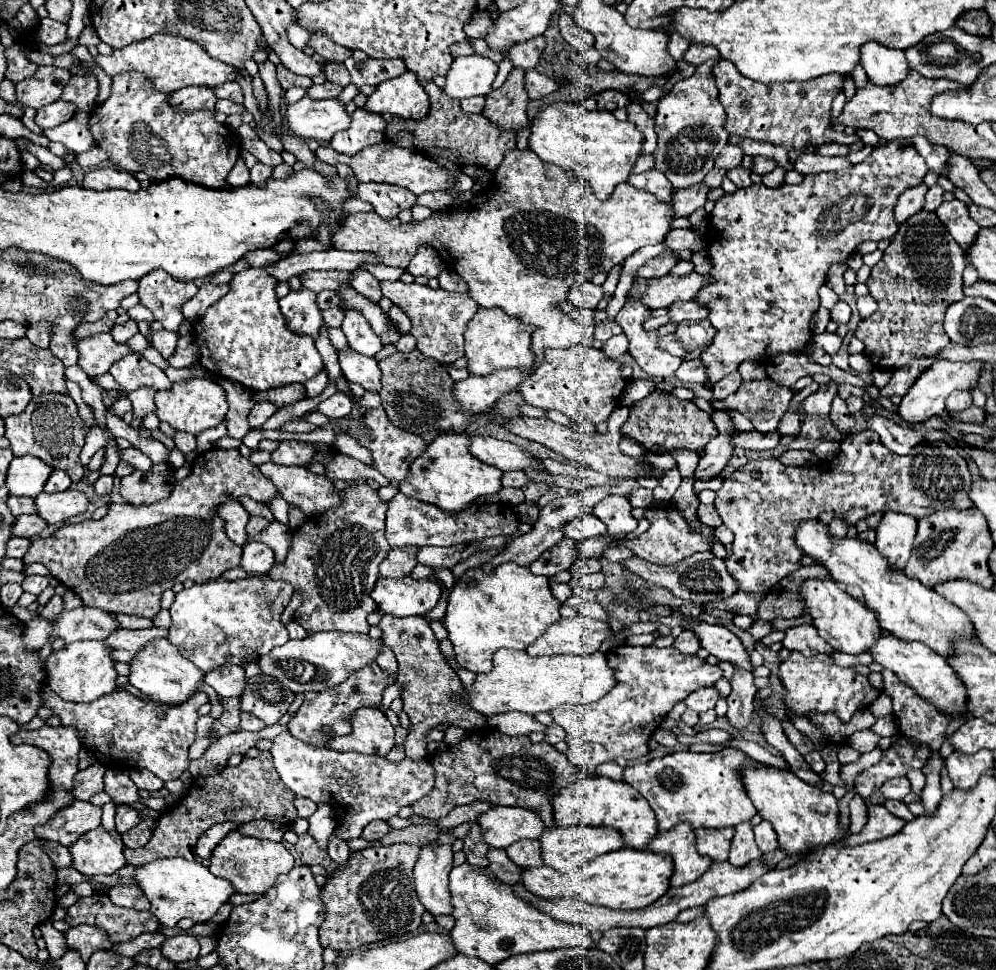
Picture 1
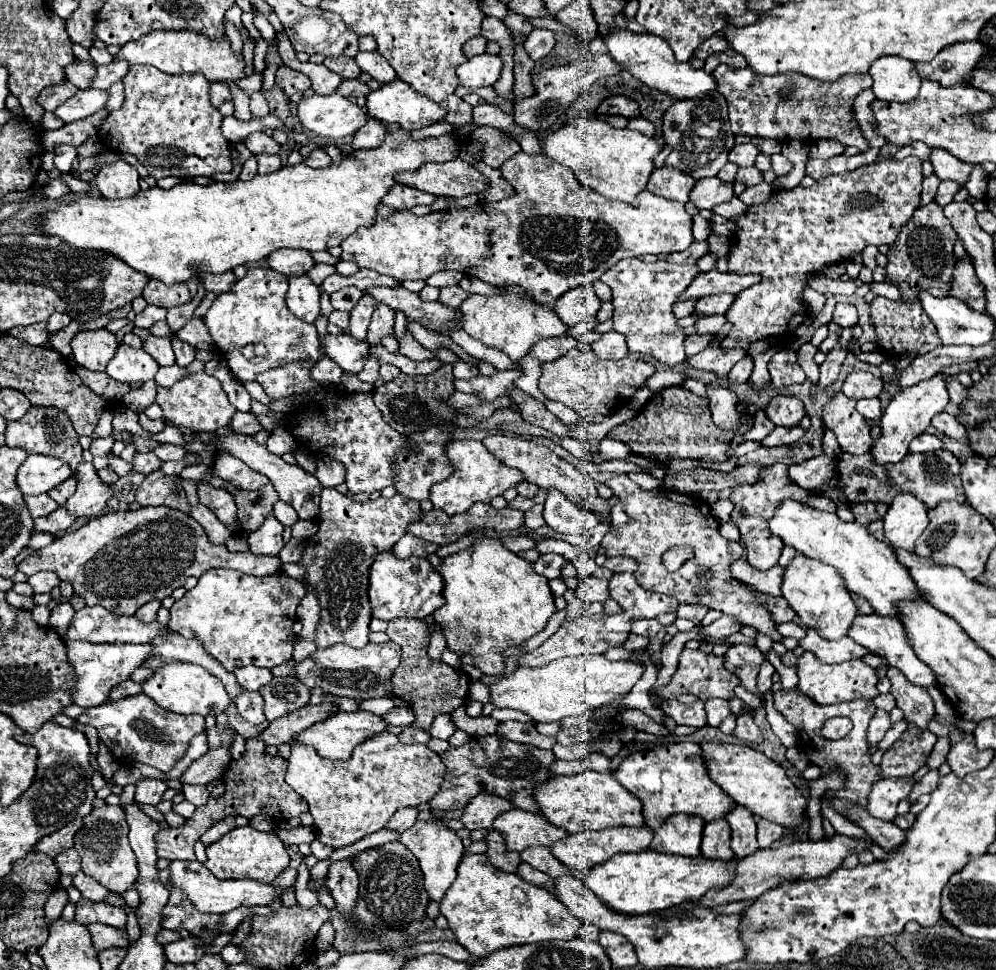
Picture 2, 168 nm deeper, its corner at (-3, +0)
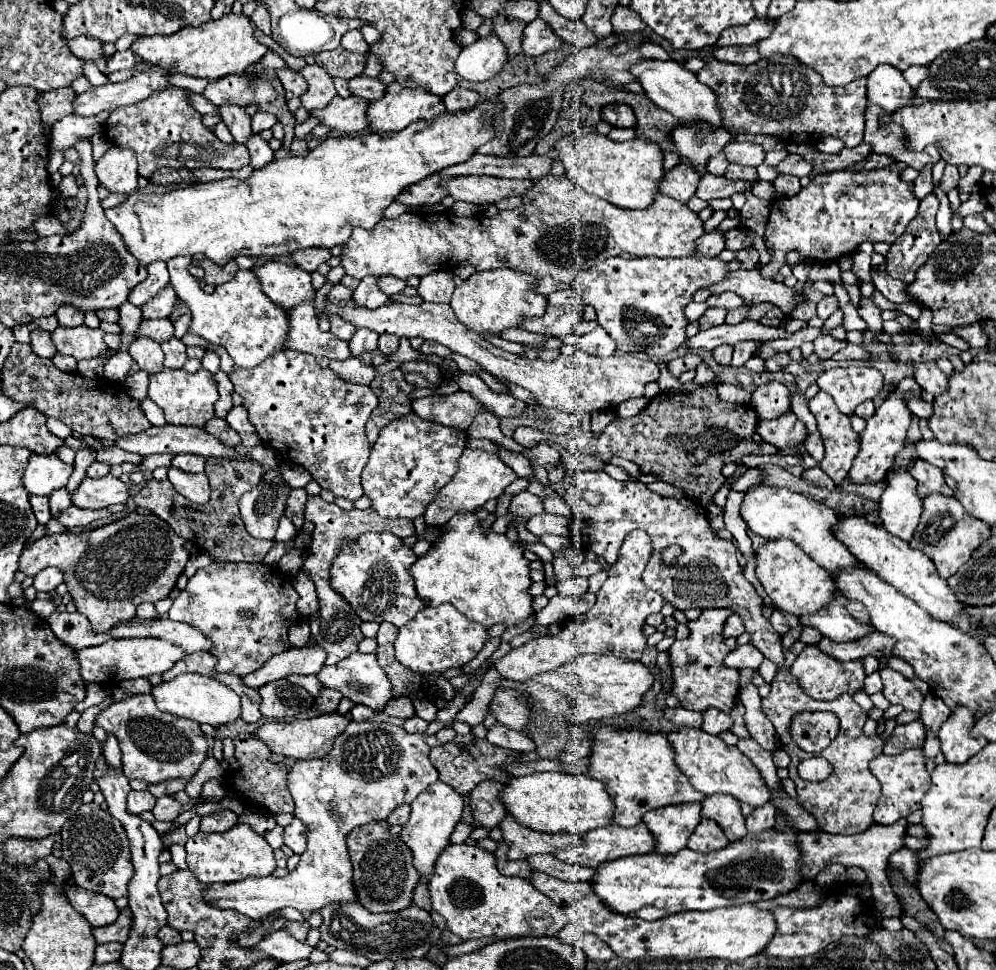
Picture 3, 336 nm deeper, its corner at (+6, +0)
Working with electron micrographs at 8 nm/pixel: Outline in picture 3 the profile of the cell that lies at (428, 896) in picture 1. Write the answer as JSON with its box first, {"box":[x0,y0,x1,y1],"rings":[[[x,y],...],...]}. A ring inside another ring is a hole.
{"box":[400,780,464,878],"rings":[[[436,780],[410,806],[412,806],[412,814],[410,814],[410,820],[406,822],[404,830],[400,832],[400,838],[412,850],[416,870],[422,876],[430,878],[432,866],[434,866],[436,858],[440,856],[440,850],[444,850],[444,846],[450,844],[450,834],[452,834],[456,822],[460,822],[460,816],[464,810],[464,796],[460,796],[452,786]]]}

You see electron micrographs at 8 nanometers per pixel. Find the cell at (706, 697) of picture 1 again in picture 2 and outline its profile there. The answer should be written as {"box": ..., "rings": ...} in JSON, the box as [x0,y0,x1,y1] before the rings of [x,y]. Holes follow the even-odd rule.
{"box":[705,698,729,726],"rings":[[[707,698],[705,700],[705,712],[707,712],[707,724],[719,726],[725,716],[729,716],[729,704],[723,698]]]}

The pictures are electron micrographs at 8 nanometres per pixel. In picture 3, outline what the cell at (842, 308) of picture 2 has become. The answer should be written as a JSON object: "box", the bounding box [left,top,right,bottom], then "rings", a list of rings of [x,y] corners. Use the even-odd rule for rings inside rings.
{"box":[818,294,838,320],"rings":[[[832,294],[832,296],[824,296],[824,298],[818,302],[818,316],[820,316],[822,320],[826,320],[834,310],[838,310],[838,300],[836,300],[834,294]]]}

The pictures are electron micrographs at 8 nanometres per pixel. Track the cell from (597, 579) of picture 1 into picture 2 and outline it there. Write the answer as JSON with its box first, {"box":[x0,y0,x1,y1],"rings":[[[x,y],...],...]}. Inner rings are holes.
{"box":[575,576,611,602],"rings":[[[589,576],[585,580],[579,582],[579,588],[575,592],[575,596],[583,602],[605,602],[611,598],[609,594],[609,580],[603,580],[603,578],[595,578],[595,576]]]}

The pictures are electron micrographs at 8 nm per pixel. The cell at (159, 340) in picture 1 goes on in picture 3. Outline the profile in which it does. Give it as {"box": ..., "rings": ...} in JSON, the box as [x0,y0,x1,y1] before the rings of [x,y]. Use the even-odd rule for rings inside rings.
{"box":[128,336,164,374],"rings":[[[146,336],[134,338],[130,348],[128,348],[128,354],[148,374],[156,374],[156,372],[160,372],[164,368],[164,364],[162,364],[164,362],[164,352],[162,352],[160,344],[154,342],[152,338],[146,338]]]}

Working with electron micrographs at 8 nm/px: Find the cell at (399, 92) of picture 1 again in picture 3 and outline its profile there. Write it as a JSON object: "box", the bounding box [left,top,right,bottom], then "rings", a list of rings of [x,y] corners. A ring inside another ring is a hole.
{"box":[368,82,446,132],"rings":[[[392,82],[386,96],[370,102],[368,122],[372,132],[400,132],[416,120],[432,120],[446,108],[440,96],[430,94],[422,86],[402,86]]]}

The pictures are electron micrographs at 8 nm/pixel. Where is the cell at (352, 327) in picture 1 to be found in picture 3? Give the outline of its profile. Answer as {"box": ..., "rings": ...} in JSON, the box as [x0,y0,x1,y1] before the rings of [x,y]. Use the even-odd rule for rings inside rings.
{"box":[352,276,388,308],"rings":[[[366,276],[364,280],[360,280],[352,298],[354,298],[354,302],[360,302],[360,306],[368,306],[368,308],[384,306],[388,302],[388,296],[378,288],[376,276]]]}

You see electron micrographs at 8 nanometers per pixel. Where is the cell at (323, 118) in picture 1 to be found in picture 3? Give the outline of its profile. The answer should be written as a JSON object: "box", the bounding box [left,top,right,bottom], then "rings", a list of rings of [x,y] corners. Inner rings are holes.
{"box":[310,96,370,134],"rings":[[[336,96],[324,110],[314,110],[310,114],[320,118],[322,124],[334,130],[356,134],[368,128],[368,120],[366,120],[368,104],[370,104],[368,100],[358,98],[358,96],[348,96],[348,98]]]}

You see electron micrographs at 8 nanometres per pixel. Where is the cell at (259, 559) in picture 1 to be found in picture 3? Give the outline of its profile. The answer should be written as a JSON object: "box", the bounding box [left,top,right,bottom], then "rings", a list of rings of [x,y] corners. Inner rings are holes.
{"box":[238,468,290,540],"rings":[[[270,468],[264,472],[260,484],[242,494],[238,506],[242,522],[250,536],[262,540],[274,540],[278,518],[284,514],[290,486],[282,476],[282,468]]]}

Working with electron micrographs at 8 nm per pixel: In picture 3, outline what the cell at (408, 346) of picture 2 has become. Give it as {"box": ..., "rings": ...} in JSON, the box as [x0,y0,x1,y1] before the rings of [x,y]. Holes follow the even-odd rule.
{"box":[378,334,400,354],"rings":[[[384,334],[384,336],[378,338],[378,348],[384,354],[396,352],[398,350],[398,344],[400,344],[400,338],[392,338],[392,334]]]}

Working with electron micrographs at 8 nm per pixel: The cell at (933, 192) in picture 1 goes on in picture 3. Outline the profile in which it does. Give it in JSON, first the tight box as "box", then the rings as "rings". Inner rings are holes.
{"box":[940,166,960,192],"rings":[[[946,166],[946,170],[944,170],[944,178],[942,178],[942,182],[940,182],[940,186],[948,192],[948,190],[952,190],[956,184],[958,184],[958,178],[960,178],[960,174],[958,174],[958,168],[956,166]]]}

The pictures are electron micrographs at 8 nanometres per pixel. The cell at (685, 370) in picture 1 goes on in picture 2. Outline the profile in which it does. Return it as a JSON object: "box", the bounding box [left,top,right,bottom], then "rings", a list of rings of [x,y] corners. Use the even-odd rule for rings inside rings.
{"box":[687,348,747,378],"rings":[[[705,348],[703,352],[695,354],[693,358],[687,358],[687,366],[695,368],[695,370],[707,370],[707,372],[715,372],[719,378],[727,376],[731,366],[735,362],[739,362],[741,358],[745,358],[747,352],[745,350],[727,350],[723,352],[721,348]]]}

